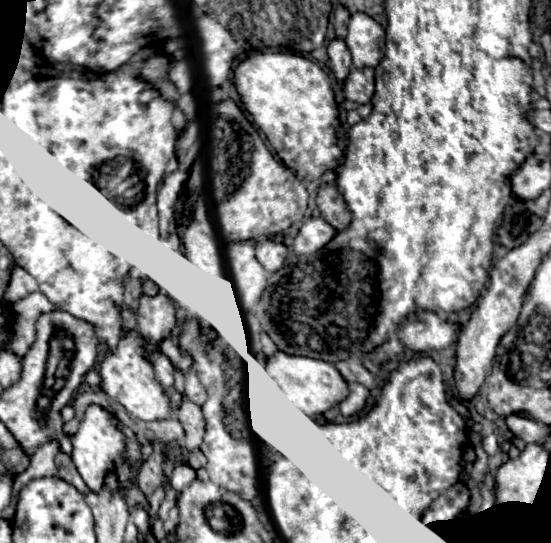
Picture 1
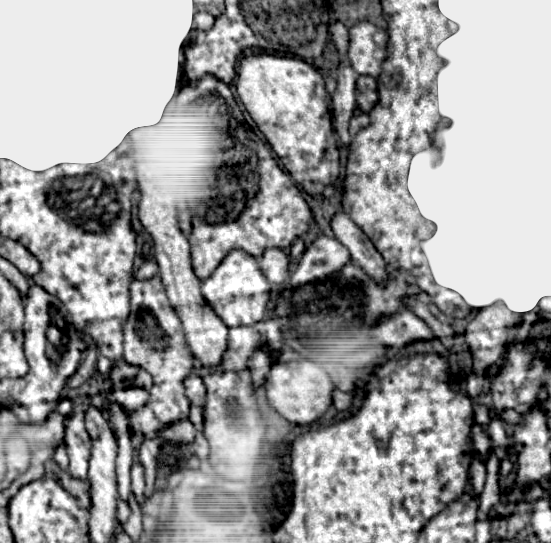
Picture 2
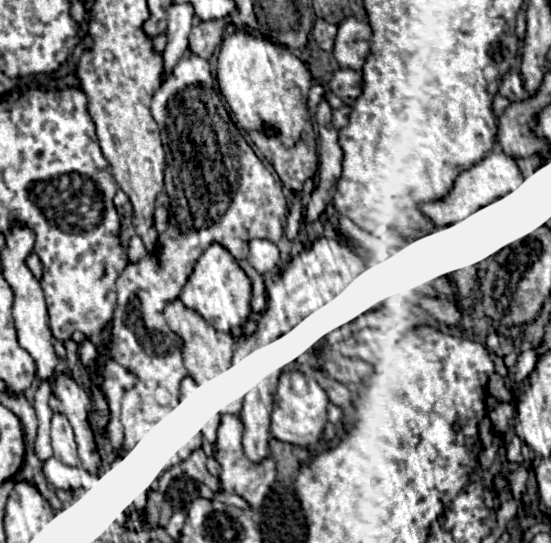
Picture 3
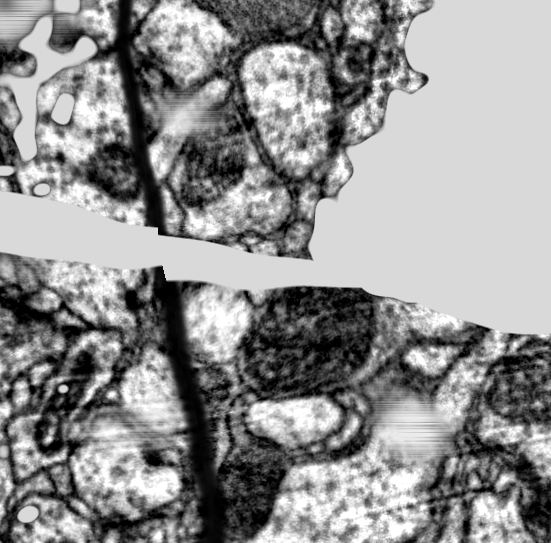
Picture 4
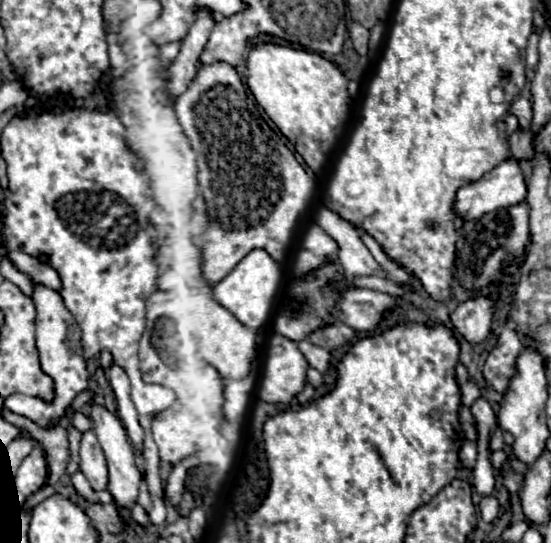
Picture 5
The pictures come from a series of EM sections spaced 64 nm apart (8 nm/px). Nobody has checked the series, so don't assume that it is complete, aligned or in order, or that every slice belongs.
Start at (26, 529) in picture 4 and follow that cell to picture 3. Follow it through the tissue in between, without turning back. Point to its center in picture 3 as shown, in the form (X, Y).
(29, 522)

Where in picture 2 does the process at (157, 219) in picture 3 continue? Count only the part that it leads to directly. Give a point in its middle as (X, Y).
(184, 215)

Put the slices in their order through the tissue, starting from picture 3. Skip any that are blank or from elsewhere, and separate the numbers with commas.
3, 5, 2, 1, 4

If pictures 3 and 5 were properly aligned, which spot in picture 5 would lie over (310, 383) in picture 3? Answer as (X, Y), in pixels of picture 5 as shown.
(283, 345)

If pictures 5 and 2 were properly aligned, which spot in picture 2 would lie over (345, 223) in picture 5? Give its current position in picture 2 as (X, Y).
(370, 242)

